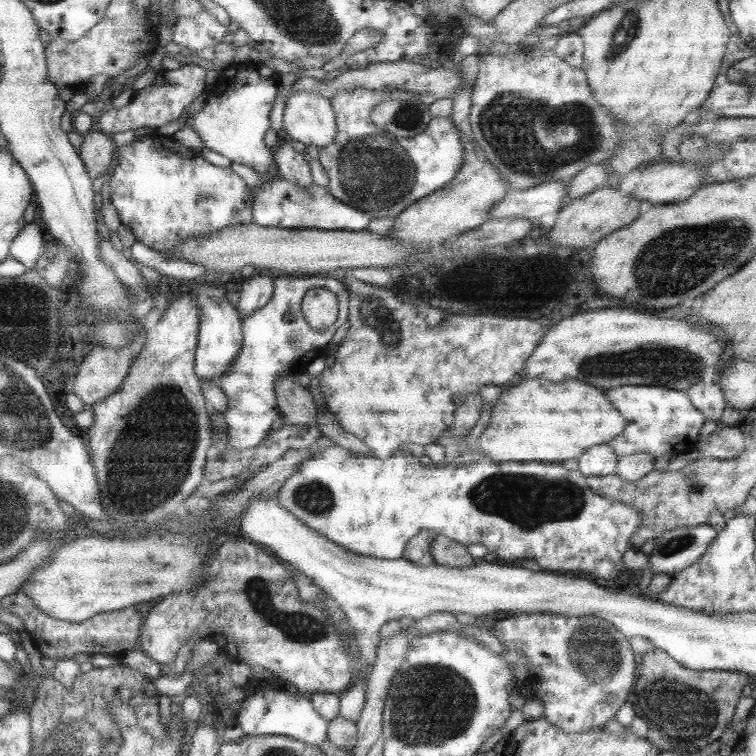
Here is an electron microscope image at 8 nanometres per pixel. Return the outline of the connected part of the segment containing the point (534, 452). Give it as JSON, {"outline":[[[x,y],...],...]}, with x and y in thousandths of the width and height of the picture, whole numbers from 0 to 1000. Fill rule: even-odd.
{"outline":[[[722,500],[692,501],[688,508],[663,519],[651,538],[648,560],[631,581],[630,591],[638,597],[644,607],[653,611],[712,611],[742,612],[746,608],[763,607],[770,598],[782,590],[803,587],[810,579],[825,570],[828,561],[820,545],[804,532],[799,524],[802,519],[786,513],[780,508],[765,503],[746,505],[728,505]]]}

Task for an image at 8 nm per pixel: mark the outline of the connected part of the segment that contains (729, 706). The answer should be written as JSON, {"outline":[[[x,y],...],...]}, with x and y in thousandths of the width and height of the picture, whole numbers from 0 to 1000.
{"outline":[[[862,857],[862,862],[845,870],[843,901],[835,923],[843,946],[862,962],[870,963],[885,976],[897,976],[929,991],[951,979],[968,956],[972,935],[980,923],[981,910],[988,905],[989,892],[963,886],[913,886],[905,884],[877,860]]]}

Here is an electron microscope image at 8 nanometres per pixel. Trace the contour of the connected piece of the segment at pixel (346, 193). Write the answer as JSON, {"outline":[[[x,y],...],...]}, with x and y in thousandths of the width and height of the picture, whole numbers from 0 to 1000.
{"outline":[[[471,115],[442,127],[438,132],[448,159],[448,181],[444,183],[443,192],[423,198],[423,210],[438,235],[434,250],[456,270],[489,283],[495,290],[522,290],[550,267],[587,251],[598,238],[603,238],[611,225],[616,202],[615,188],[612,175],[608,175],[598,153],[574,157],[563,177],[553,183],[534,184],[524,181],[524,177],[517,177],[513,172],[504,172],[492,160],[497,143],[509,135],[507,122]]]}

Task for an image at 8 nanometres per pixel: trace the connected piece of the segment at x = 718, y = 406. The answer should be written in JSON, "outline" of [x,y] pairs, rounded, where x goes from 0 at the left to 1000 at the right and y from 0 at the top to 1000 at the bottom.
{"outline":[[[948,504],[940,509],[934,509],[930,505],[913,509],[909,512],[907,520],[913,532],[921,541],[931,546],[934,554],[951,557],[962,534],[955,513]]]}

